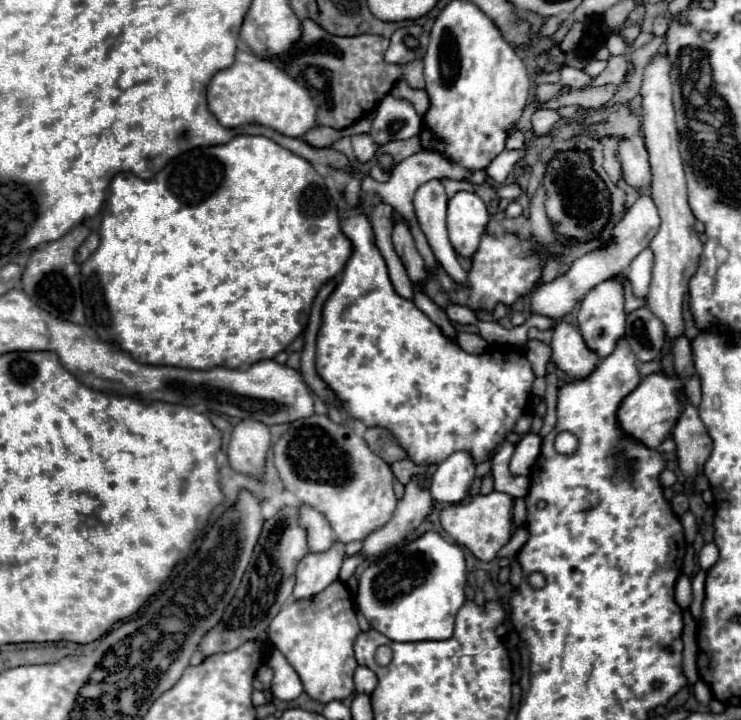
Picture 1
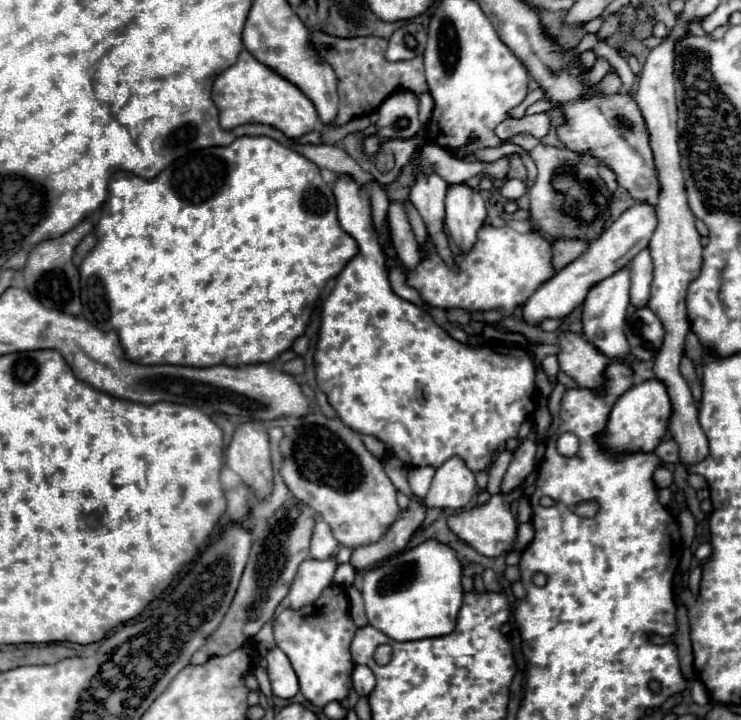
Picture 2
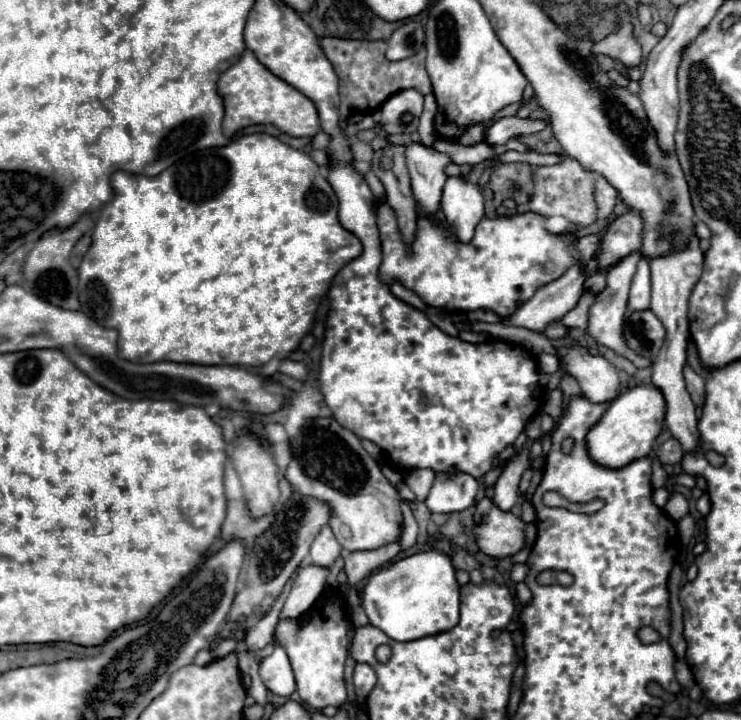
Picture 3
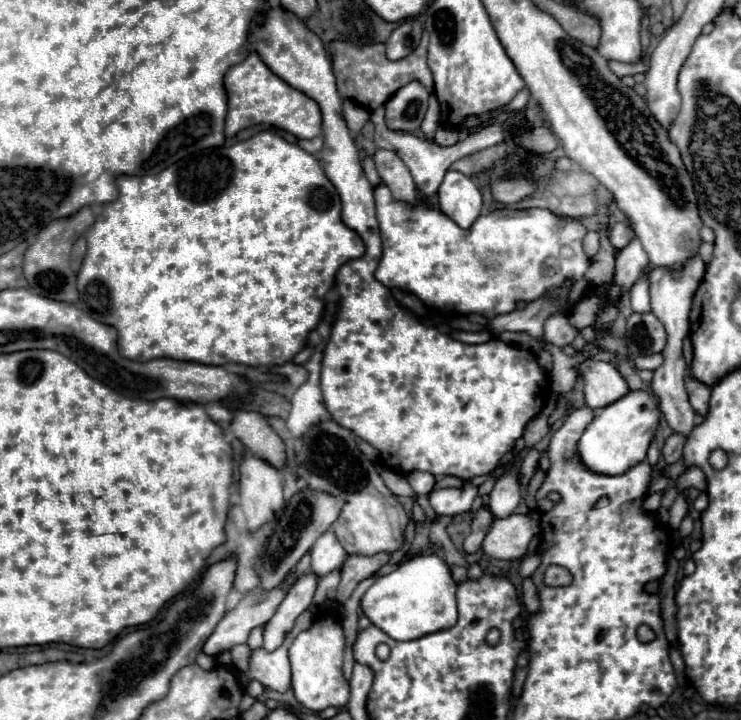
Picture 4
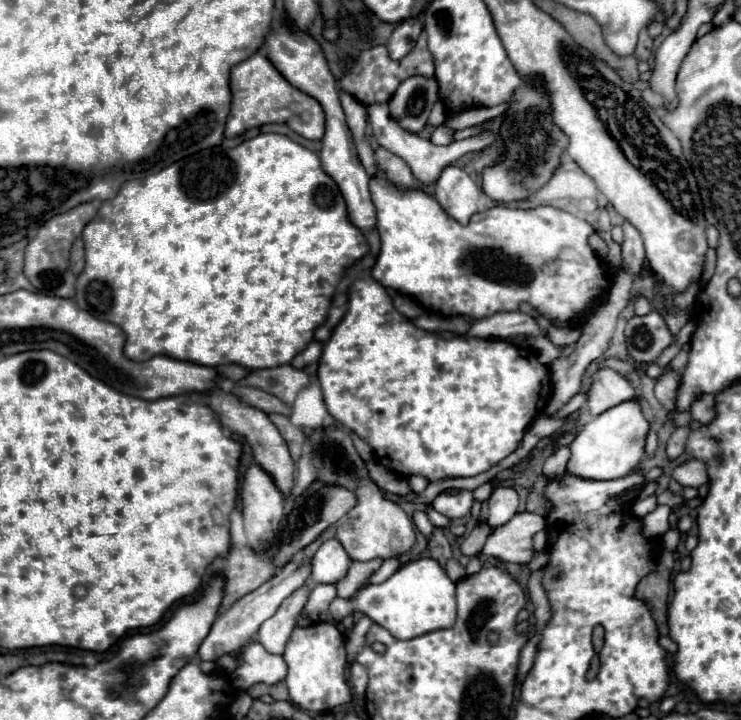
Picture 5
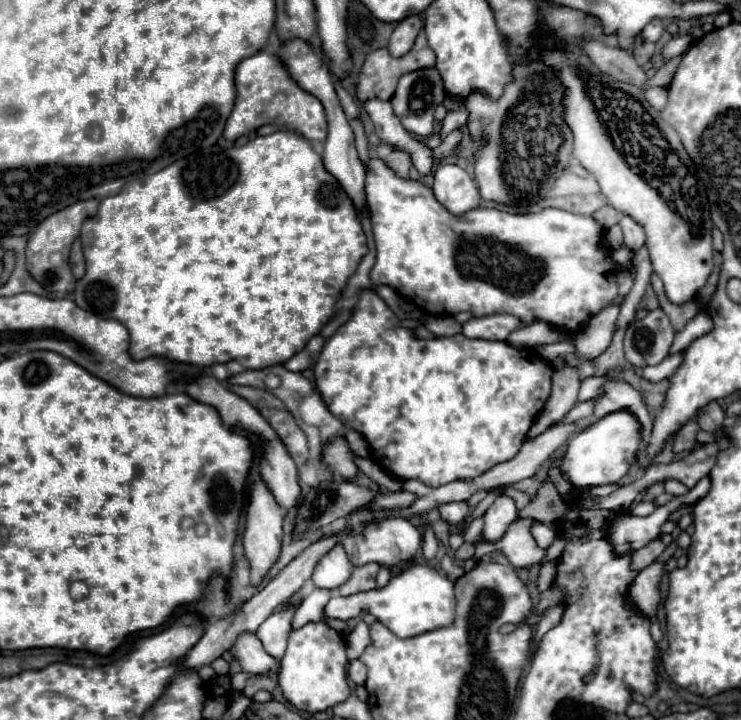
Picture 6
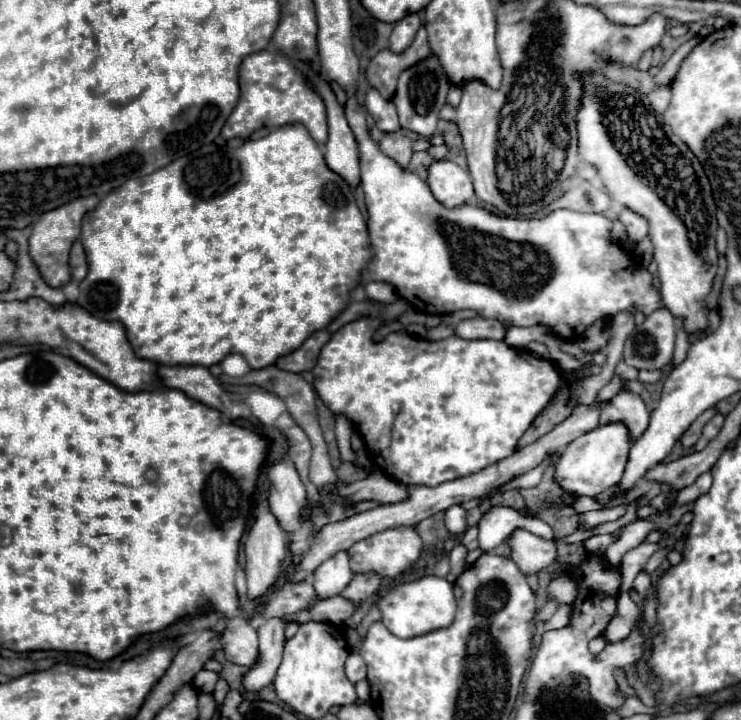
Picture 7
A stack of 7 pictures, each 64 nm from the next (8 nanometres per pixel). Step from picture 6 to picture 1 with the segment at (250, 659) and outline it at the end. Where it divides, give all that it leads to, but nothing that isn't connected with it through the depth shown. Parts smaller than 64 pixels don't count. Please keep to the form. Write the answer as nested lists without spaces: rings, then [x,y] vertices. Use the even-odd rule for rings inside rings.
[[[272,650],[268,654],[268,666],[272,666],[274,670],[274,678],[272,678],[272,694],[278,700],[296,700],[304,688],[302,688],[302,680],[296,674],[296,670],[292,666],[288,666],[286,658],[278,652]]]

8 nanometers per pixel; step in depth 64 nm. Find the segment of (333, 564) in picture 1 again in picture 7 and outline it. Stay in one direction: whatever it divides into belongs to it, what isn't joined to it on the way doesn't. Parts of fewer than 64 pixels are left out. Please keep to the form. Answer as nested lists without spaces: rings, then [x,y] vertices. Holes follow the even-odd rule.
[[[270,618],[266,624],[258,630],[258,640],[260,640],[260,658],[256,666],[250,668],[250,672],[244,676],[244,688],[258,692],[262,690],[276,674],[282,652],[284,652],[284,632],[286,632],[286,620],[284,618]]]

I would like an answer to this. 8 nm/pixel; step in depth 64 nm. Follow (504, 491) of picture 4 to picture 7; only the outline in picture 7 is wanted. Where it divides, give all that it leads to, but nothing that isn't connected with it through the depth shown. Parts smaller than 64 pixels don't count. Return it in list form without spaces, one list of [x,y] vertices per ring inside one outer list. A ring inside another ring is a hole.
[[[496,504],[492,506],[482,520],[478,522],[480,534],[478,534],[478,542],[480,548],[484,552],[490,552],[492,548],[496,548],[498,544],[502,544],[516,528],[524,528],[544,540],[552,540],[552,528],[542,522],[540,518],[532,518],[532,516],[524,516],[518,510],[514,510],[512,506],[504,506],[504,504]]]

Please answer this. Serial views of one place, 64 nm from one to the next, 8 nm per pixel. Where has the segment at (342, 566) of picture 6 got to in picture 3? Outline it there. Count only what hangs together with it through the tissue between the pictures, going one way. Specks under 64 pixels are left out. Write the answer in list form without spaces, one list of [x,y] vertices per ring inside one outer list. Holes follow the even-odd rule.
[[[326,524],[316,540],[312,542],[312,548],[310,548],[310,558],[312,558],[312,564],[318,564],[318,566],[332,566],[332,562],[338,558],[338,554],[342,552],[340,544],[336,542],[334,534],[332,534],[332,528]]]

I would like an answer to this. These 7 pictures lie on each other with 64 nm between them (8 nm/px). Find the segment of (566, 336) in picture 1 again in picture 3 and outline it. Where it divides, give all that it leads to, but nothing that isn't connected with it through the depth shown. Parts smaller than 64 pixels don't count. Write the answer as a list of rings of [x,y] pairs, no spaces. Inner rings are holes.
[[[572,344],[570,352],[560,358],[560,368],[574,376],[582,394],[592,402],[614,400],[622,390],[620,372],[604,356],[594,356],[582,344]]]

